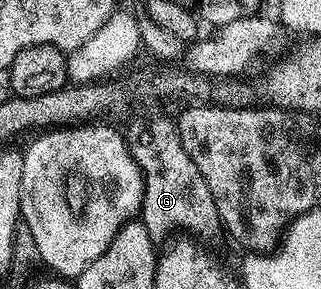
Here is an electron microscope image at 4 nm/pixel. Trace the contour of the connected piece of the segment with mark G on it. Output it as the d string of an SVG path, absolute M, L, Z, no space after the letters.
M153 115L150 119L137 119L130 125L129 131L124 132L124 136L131 157L139 165L145 182L139 221L147 229L147 233L151 233L153 240L168 240L174 233L188 233L199 237L222 230L211 189L207 189L207 181L203 181L203 173L199 173L195 161L187 157L187 149L183 149L179 129L172 118Z

